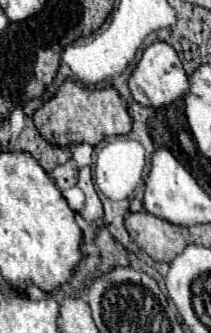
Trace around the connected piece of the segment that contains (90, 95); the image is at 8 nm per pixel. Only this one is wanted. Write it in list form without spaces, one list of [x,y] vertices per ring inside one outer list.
[[[66,80],[56,94],[34,112],[32,118],[38,132],[52,146],[70,146],[74,142],[88,142],[96,146],[106,136],[128,134],[132,128],[132,118],[114,86],[84,88],[74,80]]]

